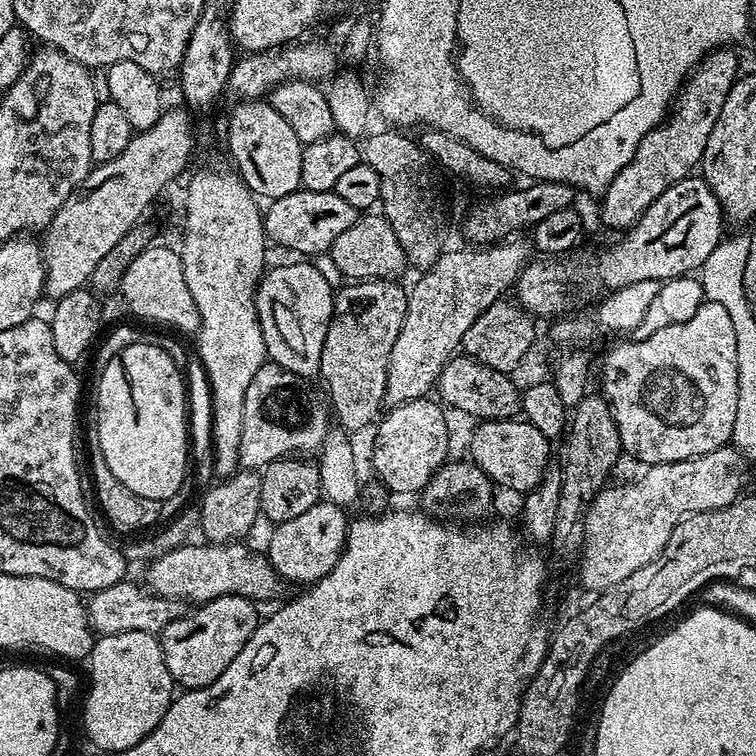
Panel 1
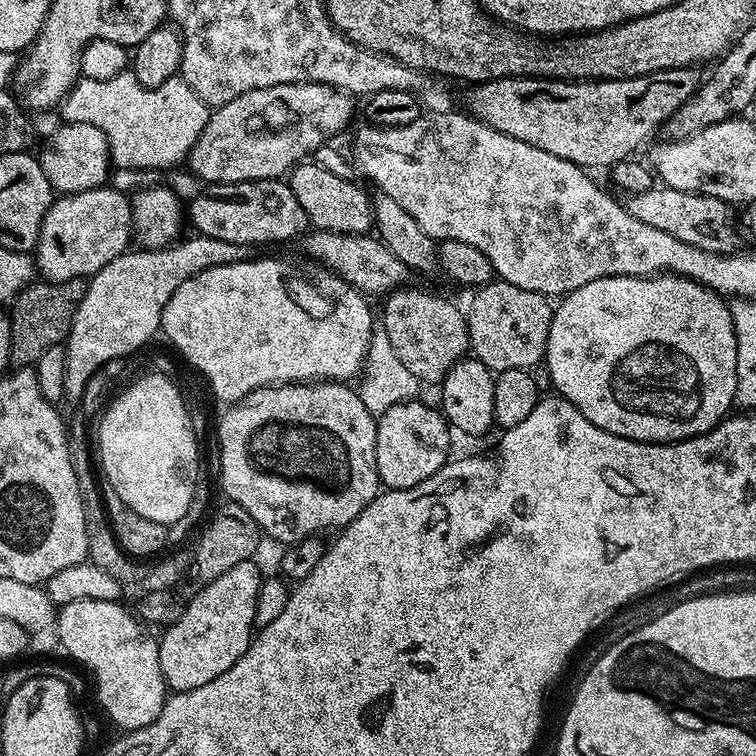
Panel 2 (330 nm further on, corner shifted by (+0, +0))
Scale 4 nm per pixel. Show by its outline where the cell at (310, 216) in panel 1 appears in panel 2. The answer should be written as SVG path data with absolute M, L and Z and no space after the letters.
M283 179L209 183L204 189L205 192L193 198L192 212L190 208L190 220L192 216L192 224L199 235L218 238L222 242L259 246L292 240L309 227L308 215L302 210L298 198L294 198L291 183Z

